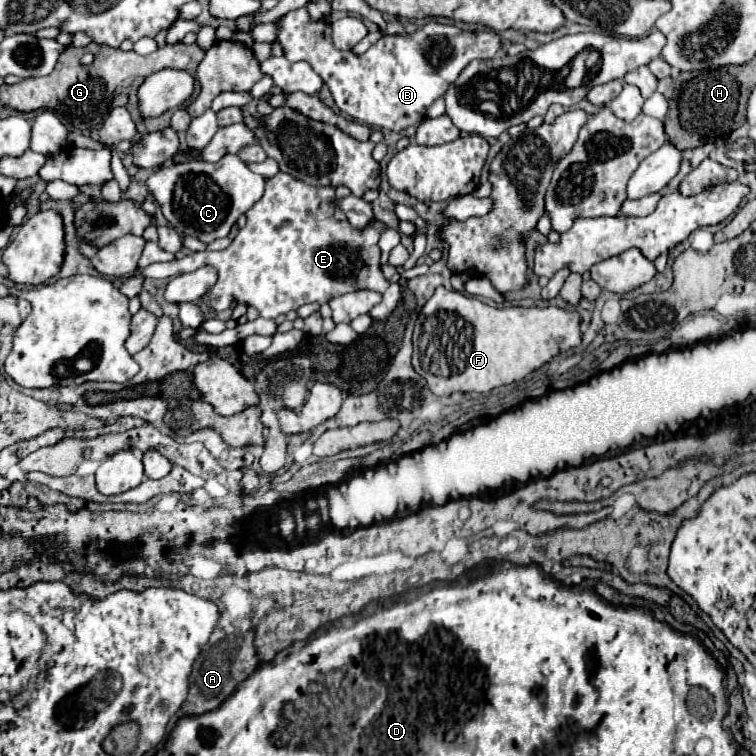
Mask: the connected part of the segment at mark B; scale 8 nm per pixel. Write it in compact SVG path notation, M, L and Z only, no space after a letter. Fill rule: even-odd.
M306 8L288 12L280 18L280 24L282 28L276 42L282 46L284 56L290 62L310 62L324 84L328 84L342 112L360 124L396 132L412 124L420 124L426 118L428 106L446 94L448 86L472 60L494 58L502 48L502 38L494 30L462 30L454 24L428 22L408 36L382 36L368 52L356 56L334 48L328 22L312 22ZM438 42L452 46L452 54L434 66L430 54Z

